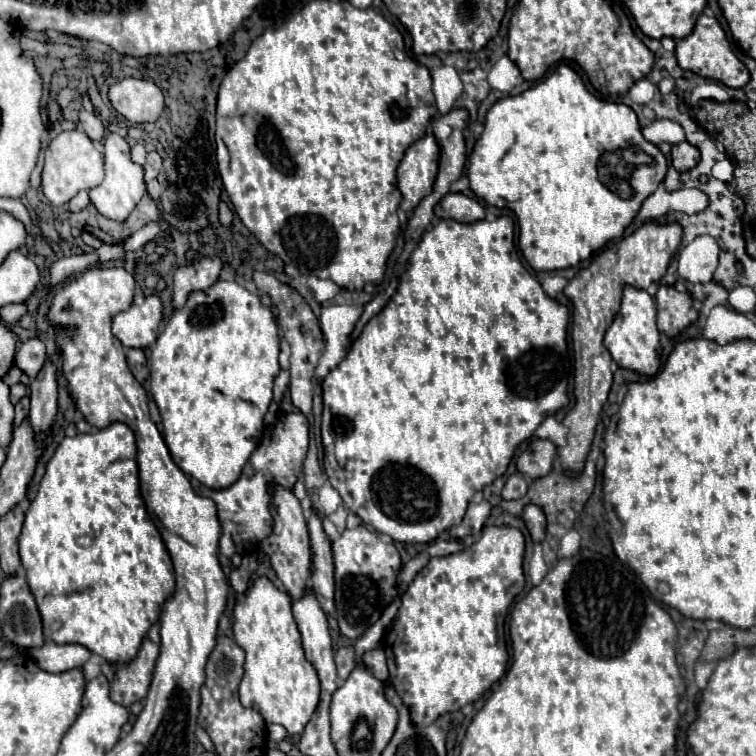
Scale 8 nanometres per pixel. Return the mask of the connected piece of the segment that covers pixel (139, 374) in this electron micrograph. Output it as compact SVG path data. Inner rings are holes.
M126 349L126 359L128 359L128 365L134 373L134 377L144 383L150 375L150 369L148 369L148 361L146 361L146 355L142 349Z

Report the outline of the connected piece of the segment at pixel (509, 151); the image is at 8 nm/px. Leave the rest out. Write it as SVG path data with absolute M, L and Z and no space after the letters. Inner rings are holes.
M560 63L556 67L554 73L550 73L544 81L540 81L538 85L526 89L524 93L516 95L516 97L504 97L500 101L496 101L490 109L488 109L488 115L486 115L486 123L484 123L484 133L480 135L480 139L476 141L474 145L474 151L470 155L470 167L468 167L468 179L470 179L470 189L484 201L488 201L490 205L496 205L496 207L508 207L516 213L518 217L518 225L520 225L520 235L518 235L518 245L520 245L520 251L524 255L524 259L528 261L528 265L534 269L534 271L558 271L558 269L566 269L566 267L574 267L578 263L584 263L588 261L592 255L596 255L608 241L616 239L616 237L622 237L624 229L634 221L642 201L652 195L656 191L656 187L664 181L664 175L666 175L666 157L662 155L662 151L652 145L650 141L646 141L642 137L642 129L640 129L640 123L636 119L636 113L628 107L628 105L622 105L622 103L608 103L608 101L602 101L598 97L594 97L582 77L566 63ZM638 167L650 167L652 173L650 173L650 179L646 179L646 183L642 183L640 187L632 187L630 185L630 175L638 169Z

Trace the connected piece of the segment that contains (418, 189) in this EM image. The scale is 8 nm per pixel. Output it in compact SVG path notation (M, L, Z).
M432 133L412 143L398 165L398 189L402 193L402 209L414 211L416 205L432 191L440 161L440 147Z

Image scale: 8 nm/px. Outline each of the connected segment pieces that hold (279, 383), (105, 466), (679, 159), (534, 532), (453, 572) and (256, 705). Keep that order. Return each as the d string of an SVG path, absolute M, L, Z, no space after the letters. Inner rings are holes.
M280 373L280 375L276 377L276 381L274 381L274 401L276 401L278 405L280 405L280 401L282 401L282 395L284 395L286 387L288 387L288 373Z
M112 423L104 429L98 429L94 433L80 433L76 437L64 437L62 443L58 445L54 457L48 461L46 465L46 473L40 481L38 493L36 497L30 501L30 507L26 511L26 521L18 539L18 547L20 547L20 561L26 569L26 581L30 585L30 591L38 603L40 615L42 615L42 623L44 623L44 637L52 639L54 643L78 643L84 645L86 649L90 649L96 655L106 657L108 661L116 663L116 661L130 661L140 645L144 635L148 633L150 625L158 621L160 617L160 609L164 603L164 597L168 597L168 593L172 593L172 561L168 557L168 551L164 549L164 543L160 541L160 533L156 529L156 525L152 523L152 519L146 513L146 505L140 497L140 483L138 483L138 465L136 465L136 439L134 433L128 425L124 423ZM80 535L90 535L92 543L82 547L76 543L76 539Z
M682 141L680 145L672 147L672 165L676 171L688 171L700 161L700 151L690 145L688 141Z
M528 503L528 505L524 507L522 519L524 519L524 523L526 523L532 539L534 539L536 543L540 543L540 541L546 537L546 517L544 517L544 511L542 511L538 505Z
M486 525L484 535L472 547L454 555L430 559L400 597L402 603L392 629L386 635L384 651L388 657L390 683L410 709L416 725L430 725L440 715L458 711L466 703L476 701L506 673L508 649L504 621L508 607L526 583L522 571L524 549L526 541L520 529L508 525Z
M258 577L234 607L234 639L244 649L244 677L240 701L262 713L266 723L286 727L290 735L300 735L310 721L320 695L316 671L304 657L302 637L292 617L292 597L280 591L268 577Z

